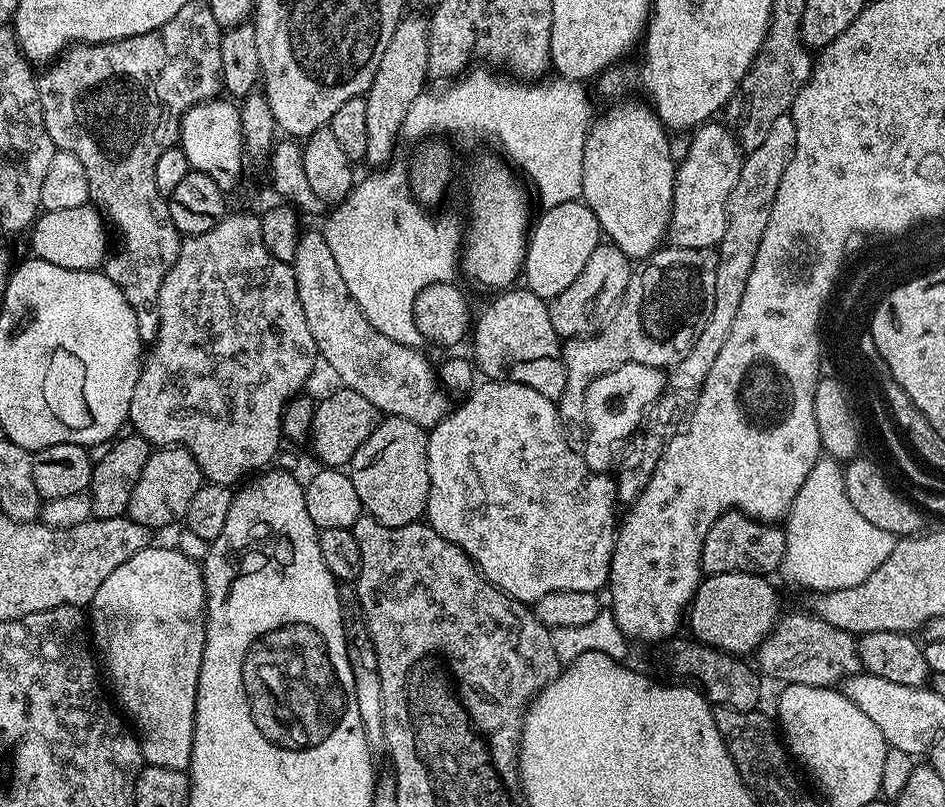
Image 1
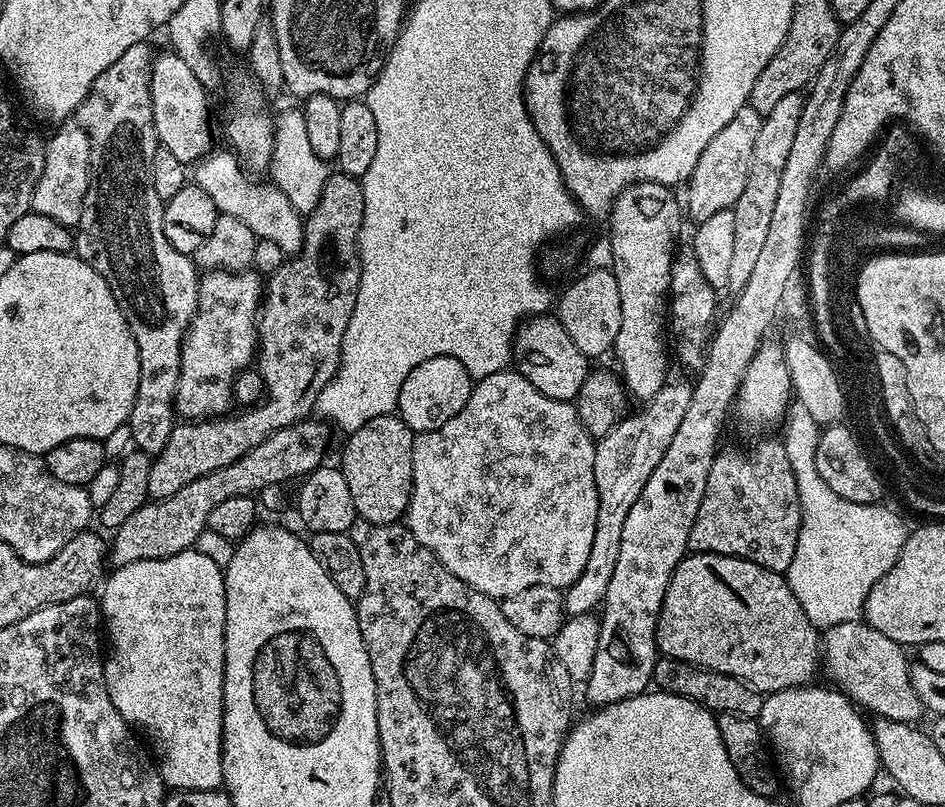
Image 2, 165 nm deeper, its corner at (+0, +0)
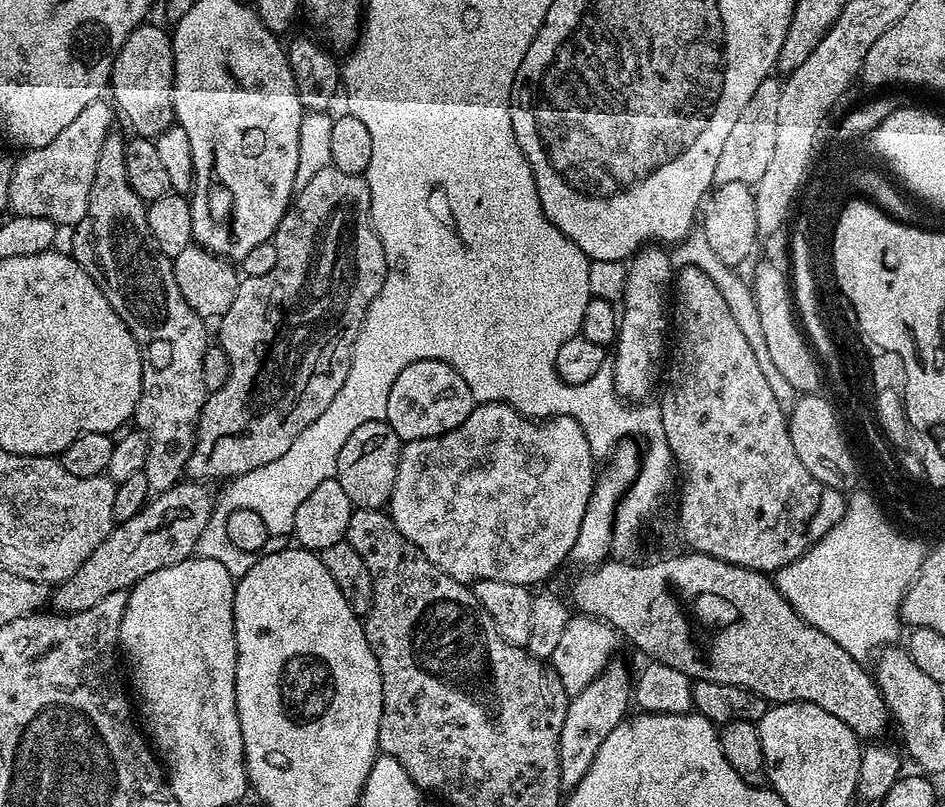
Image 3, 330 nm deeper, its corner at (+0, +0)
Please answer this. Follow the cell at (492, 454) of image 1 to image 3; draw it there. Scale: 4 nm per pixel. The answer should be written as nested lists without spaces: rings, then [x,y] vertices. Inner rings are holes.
[[[476,404],[466,422],[462,422],[454,430],[443,432],[441,436],[431,436],[421,440],[409,440],[401,447],[398,462],[398,478],[394,478],[394,490],[390,501],[390,515],[396,523],[396,529],[403,534],[438,570],[450,574],[450,578],[471,585],[478,580],[494,582],[514,582],[525,586],[533,586],[544,580],[560,563],[572,555],[574,542],[578,542],[578,530],[582,526],[582,514],[586,514],[586,506],[590,502],[590,494],[594,483],[594,457],[590,450],[590,442],[586,442],[586,434],[582,426],[569,416],[553,416],[537,422],[524,416],[517,408],[502,404]]]

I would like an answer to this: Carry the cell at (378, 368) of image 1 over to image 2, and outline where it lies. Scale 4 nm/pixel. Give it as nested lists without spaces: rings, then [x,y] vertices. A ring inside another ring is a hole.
[[[213,150],[195,165],[195,184],[206,190],[206,194],[210,194],[217,213],[237,216],[242,222],[246,222],[246,226],[254,230],[257,240],[278,242],[278,246],[282,246],[285,254],[299,252],[304,241],[305,217],[290,204],[286,194],[276,188],[276,185],[271,182],[263,184],[260,180],[251,180],[240,169],[241,161],[231,151],[223,151]]]

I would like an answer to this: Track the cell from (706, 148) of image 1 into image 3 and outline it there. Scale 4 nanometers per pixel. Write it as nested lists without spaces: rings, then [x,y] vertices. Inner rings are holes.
[[[775,75],[766,77],[762,86],[754,90],[754,98],[746,102],[742,114],[738,114],[738,122],[730,130],[726,143],[722,146],[722,154],[718,158],[718,166],[714,166],[714,181],[716,184],[726,182],[742,182],[755,186],[766,174],[766,165],[774,155],[774,141],[778,134],[778,98],[780,97],[781,81]]]

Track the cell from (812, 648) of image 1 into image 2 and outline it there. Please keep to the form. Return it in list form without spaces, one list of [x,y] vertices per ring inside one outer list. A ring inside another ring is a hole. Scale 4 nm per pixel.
[[[862,620],[842,622],[823,633],[822,672],[865,713],[873,712],[873,717],[903,724],[916,724],[919,716],[925,715],[925,710],[910,683],[910,660],[907,660],[904,652],[903,645]]]

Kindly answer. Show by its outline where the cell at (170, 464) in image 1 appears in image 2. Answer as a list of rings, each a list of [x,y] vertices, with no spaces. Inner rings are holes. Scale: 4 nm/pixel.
[[[339,170],[333,171],[317,206],[306,216],[304,241],[299,252],[285,259],[284,264],[278,266],[278,270],[274,270],[266,280],[258,317],[258,371],[266,389],[263,401],[243,410],[236,410],[240,412],[233,411],[223,418],[177,422],[172,427],[166,446],[162,446],[150,466],[148,495],[152,500],[165,500],[170,498],[170,494],[178,494],[178,490],[190,486],[190,482],[222,466],[230,466],[230,462],[254,450],[258,442],[266,442],[270,434],[313,415],[318,394],[322,394],[324,387],[340,369],[342,338],[346,334],[350,314],[354,314],[354,302],[360,285],[360,227],[363,213],[363,183],[355,176],[347,176]]]

